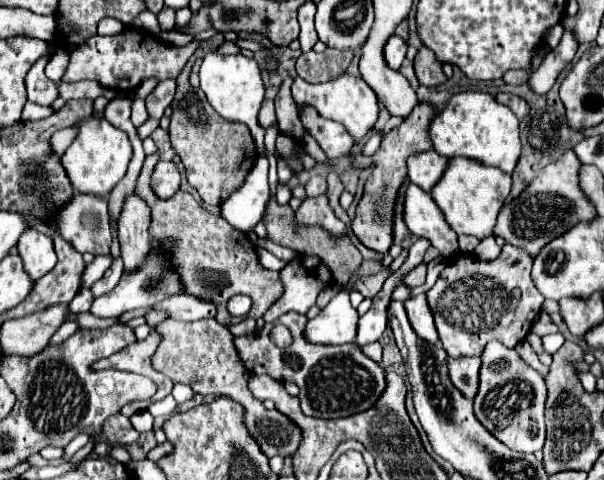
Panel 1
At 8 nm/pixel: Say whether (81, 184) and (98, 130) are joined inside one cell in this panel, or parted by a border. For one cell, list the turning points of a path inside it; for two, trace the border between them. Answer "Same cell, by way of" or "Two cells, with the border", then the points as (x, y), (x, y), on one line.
Same cell, by way of (101, 160)

